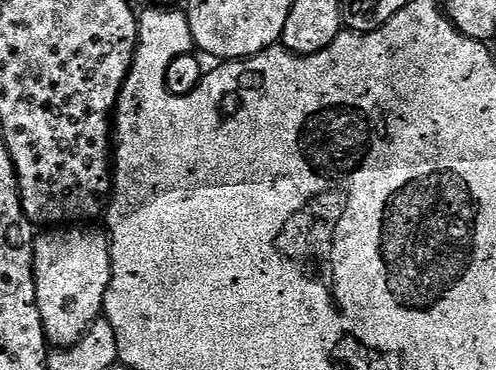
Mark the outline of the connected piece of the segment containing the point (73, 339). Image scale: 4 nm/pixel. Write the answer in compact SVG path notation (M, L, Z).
M66 225L61 229L46 229L34 240L34 280L38 312L46 338L55 348L73 347L87 331L99 322L106 305L106 291L114 276L114 260L110 257L110 237L105 230L97 231L94 225Z

